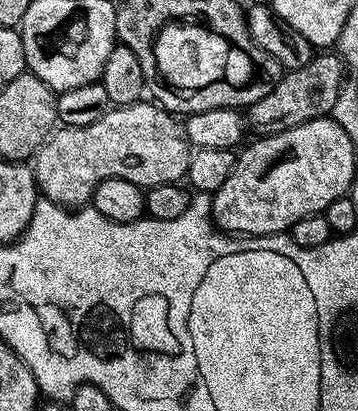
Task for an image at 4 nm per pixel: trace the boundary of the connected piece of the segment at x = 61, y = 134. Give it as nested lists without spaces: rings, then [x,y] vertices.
[[[156,103],[145,104],[110,108],[108,113],[104,113],[87,127],[67,125],[54,128],[44,145],[37,150],[31,165],[40,196],[62,207],[81,207],[92,198],[95,187],[103,183],[103,179],[122,177],[142,187],[180,182],[189,171],[191,146],[183,136],[182,126],[173,122],[176,121],[174,114]]]

